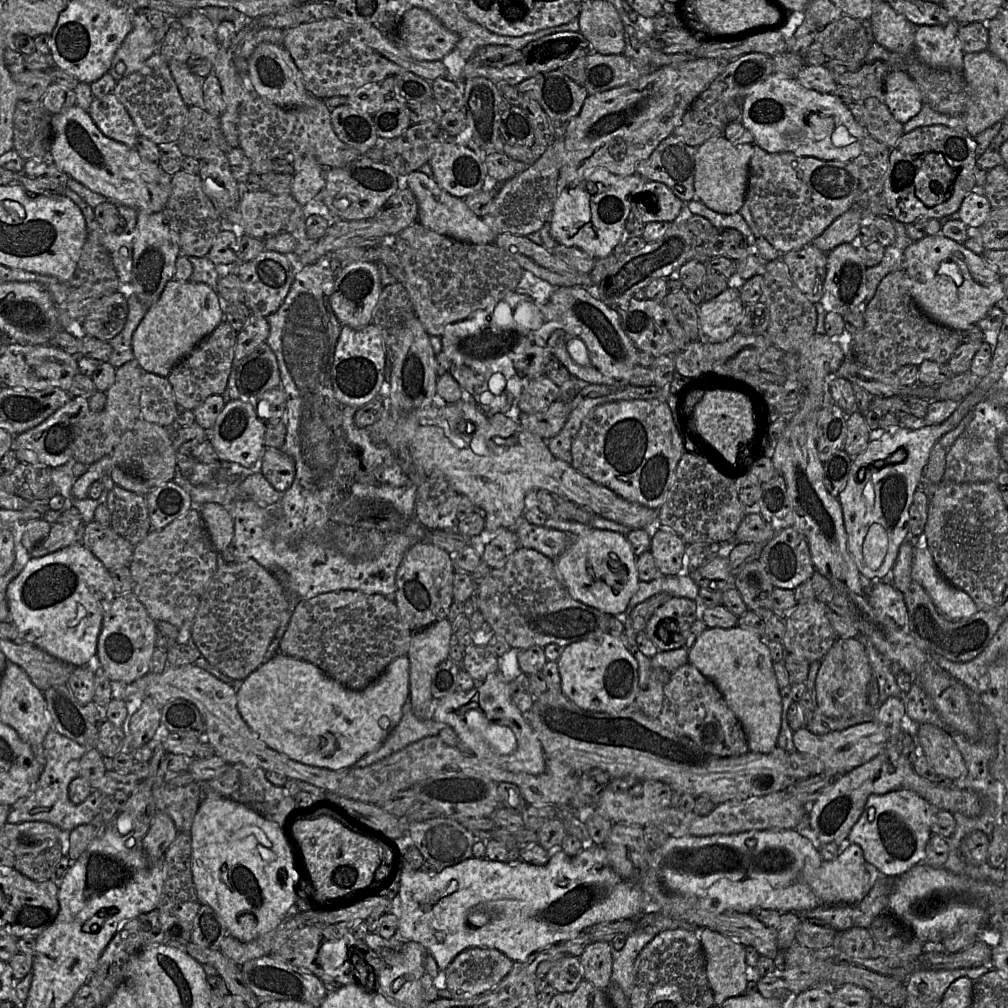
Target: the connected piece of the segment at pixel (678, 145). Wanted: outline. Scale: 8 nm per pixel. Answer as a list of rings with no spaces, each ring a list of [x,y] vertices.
[[[673,134],[662,140],[650,156],[636,167],[636,173],[649,181],[666,185],[684,203],[695,196],[698,147],[685,144]]]

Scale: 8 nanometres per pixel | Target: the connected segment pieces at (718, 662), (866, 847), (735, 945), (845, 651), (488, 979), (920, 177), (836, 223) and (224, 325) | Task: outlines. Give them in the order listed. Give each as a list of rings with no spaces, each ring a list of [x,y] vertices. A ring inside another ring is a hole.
[[[738,624],[731,628],[708,627],[688,650],[688,662],[713,682],[721,692],[726,704],[742,725],[747,736],[749,751],[763,754],[773,751],[777,746],[781,729],[782,698],[767,641]]]
[[[907,789],[871,795],[848,840],[862,848],[866,863],[876,867],[881,876],[899,878],[924,862],[937,810],[940,809]]]
[[[710,928],[699,930],[706,957],[706,973],[716,1005],[745,993],[753,975],[746,963],[745,946]]]
[[[838,638],[821,661],[815,682],[820,712],[832,718],[849,718],[867,710],[867,690],[873,673],[864,644],[858,638]]]
[[[469,948],[444,971],[444,988],[457,999],[472,999],[494,988],[512,970],[514,962],[491,948]]]
[[[928,152],[920,160],[914,187],[915,195],[926,207],[934,207],[949,197],[951,168],[941,153]]]
[[[850,208],[838,216],[812,244],[823,252],[830,252],[843,243],[856,242],[859,237],[860,212]]]
[[[223,321],[173,367],[167,378],[179,407],[194,410],[208,397],[224,393],[232,371],[237,336],[238,333],[231,325],[227,321]]]

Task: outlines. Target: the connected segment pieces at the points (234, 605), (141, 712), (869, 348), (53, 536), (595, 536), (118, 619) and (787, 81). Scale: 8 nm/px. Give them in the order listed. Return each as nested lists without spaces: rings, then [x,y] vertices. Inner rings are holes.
[[[255,560],[218,566],[191,627],[191,638],[205,659],[234,680],[244,680],[263,662],[288,608],[285,589]]]
[[[151,697],[144,698],[141,707],[131,717],[132,741],[131,745],[126,746],[126,748],[146,745],[153,738],[160,720],[161,708]]]
[[[905,270],[883,278],[863,315],[863,328],[851,337],[851,353],[858,363],[874,371],[896,373],[904,365],[919,366],[924,361],[947,363],[961,344],[958,331],[931,320],[917,306]]]
[[[84,522],[77,526],[65,526],[59,523],[51,524],[48,537],[30,551],[30,557],[45,556],[62,548],[83,543],[85,525]]]
[[[592,528],[585,535],[573,536],[566,550],[554,562],[560,580],[574,599],[613,616],[626,611],[629,601],[636,593],[640,582],[637,557],[632,545],[625,534],[616,531]]]
[[[133,592],[116,595],[109,605],[98,637],[97,657],[93,664],[100,666],[111,681],[131,683],[149,673],[155,650],[157,625],[143,603]]]
[[[772,73],[745,90],[743,97],[742,124],[752,133],[754,137],[753,144],[768,153],[791,152],[797,156],[849,162],[860,155],[865,138],[871,136],[855,120],[851,111],[839,97],[834,94],[808,89],[793,77]]]

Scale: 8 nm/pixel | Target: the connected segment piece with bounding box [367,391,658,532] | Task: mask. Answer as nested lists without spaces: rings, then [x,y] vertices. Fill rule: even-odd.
[[[463,391],[463,399],[459,400],[458,402],[455,403],[448,403],[448,405],[445,406],[437,406],[436,404],[431,404],[428,406],[424,406],[418,409],[415,409],[408,413],[407,415],[403,416],[401,419],[398,421],[393,421],[391,415],[390,415],[390,409],[389,409],[389,401],[384,402],[384,410],[382,417],[374,423],[373,425],[370,425],[369,428],[367,428],[370,432],[371,437],[373,440],[375,440],[378,443],[386,443],[388,444],[394,451],[395,454],[395,448],[397,445],[406,445],[407,448],[409,449],[414,461],[416,464],[428,475],[432,473],[441,473],[450,483],[452,488],[459,493],[460,495],[466,496],[471,500],[471,502],[478,508],[478,511],[481,511],[484,519],[485,519],[485,530],[488,532],[494,532],[498,529],[512,529],[517,522],[517,519],[521,517],[524,512],[525,512],[525,507],[524,507],[524,499],[526,495],[532,491],[532,490],[547,490],[550,492],[552,495],[557,495],[564,497],[578,506],[585,506],[592,510],[592,512],[595,515],[604,517],[606,519],[613,520],[617,523],[623,524],[631,529],[652,529],[653,526],[658,524],[658,510],[646,507],[644,505],[628,501],[616,493],[614,493],[612,490],[609,488],[598,484],[585,475],[581,474],[579,471],[577,471],[571,464],[568,464],[567,462],[557,459],[554,457],[546,443],[546,440],[541,438],[540,436],[531,433],[530,431],[526,430],[523,428],[523,426],[520,424],[519,420],[515,417],[509,417],[508,415],[505,415],[504,413],[496,413],[493,416],[486,416],[486,414],[483,411],[483,407],[479,405],[476,401],[469,401],[468,397],[466,394],[464,394]],[[472,438],[478,438],[478,439],[484,439],[484,441],[487,444],[488,447],[488,453],[485,455],[480,455],[477,454],[473,451],[471,447],[471,441]]]

